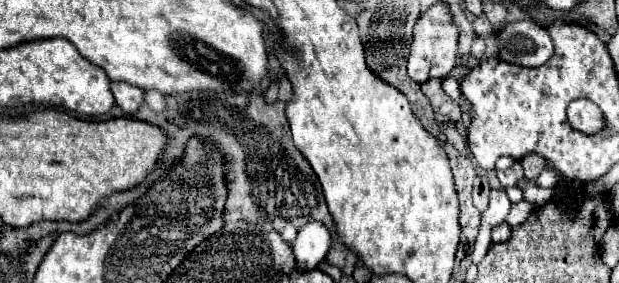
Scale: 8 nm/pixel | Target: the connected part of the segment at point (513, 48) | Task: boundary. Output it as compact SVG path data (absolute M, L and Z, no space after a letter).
M530 19L506 23L496 33L496 41L496 57L520 67L540 67L554 55L548 31Z

